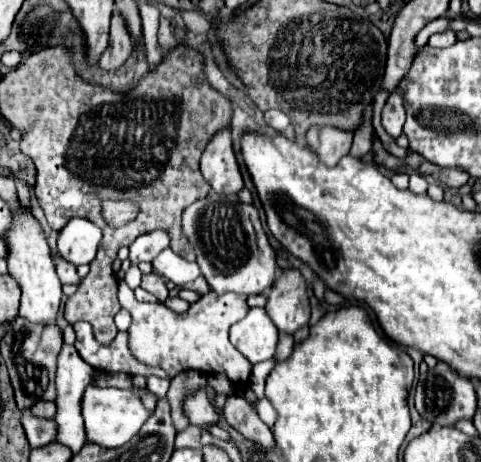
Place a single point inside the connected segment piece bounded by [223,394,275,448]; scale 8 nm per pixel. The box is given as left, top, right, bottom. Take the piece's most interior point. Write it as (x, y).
(238, 412)

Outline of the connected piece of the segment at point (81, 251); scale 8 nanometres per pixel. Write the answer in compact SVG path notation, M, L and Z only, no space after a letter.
M75 216L59 232L59 238L57 238L59 254L65 260L73 262L75 266L91 264L91 260L97 254L101 238L103 238L103 232L101 232L99 226L95 226L87 218Z

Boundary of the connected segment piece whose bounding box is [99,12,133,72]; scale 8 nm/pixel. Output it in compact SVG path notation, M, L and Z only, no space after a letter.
M115 12L113 18L111 18L109 48L105 50L105 56L101 56L99 66L105 68L107 72L121 68L127 62L127 58L131 54L131 48L133 48L133 42L131 42L131 36L129 36L127 28L125 28L125 22L123 22L121 14Z

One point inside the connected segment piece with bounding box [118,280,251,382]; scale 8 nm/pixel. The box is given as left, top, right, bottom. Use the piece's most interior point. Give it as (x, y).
(199, 339)

